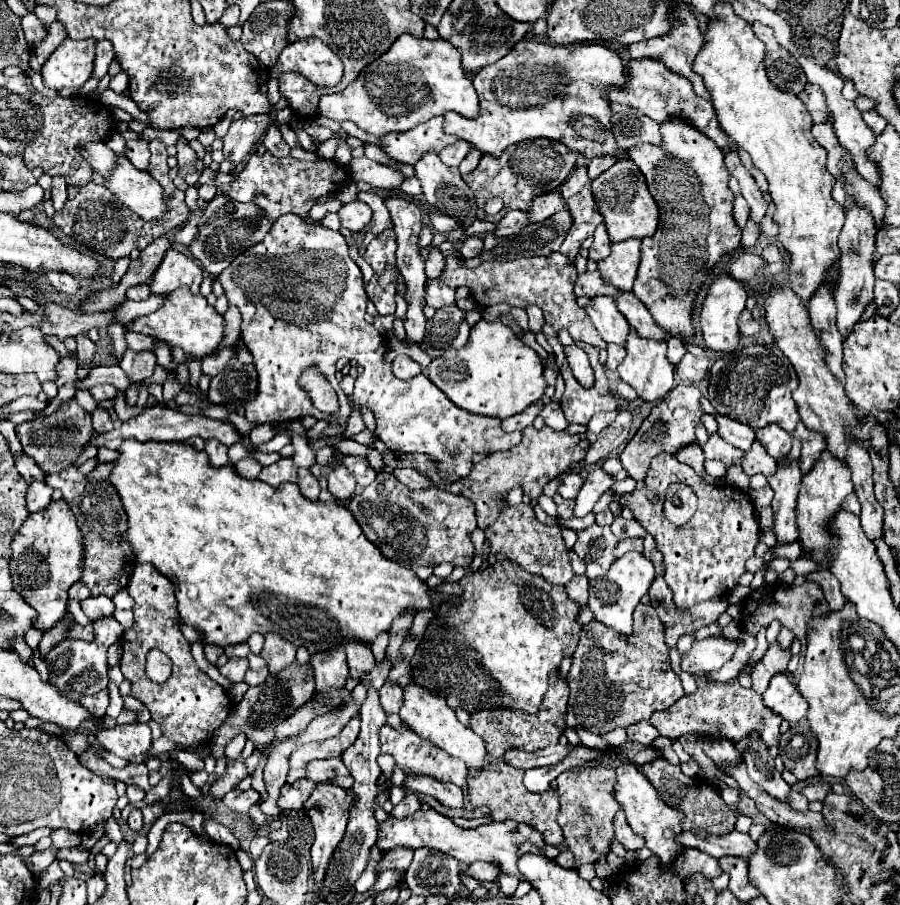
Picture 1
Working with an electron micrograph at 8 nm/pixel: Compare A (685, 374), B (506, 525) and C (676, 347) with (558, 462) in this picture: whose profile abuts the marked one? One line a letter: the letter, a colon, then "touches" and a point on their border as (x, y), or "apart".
A: apart
B: touches (495, 519)
C: apart

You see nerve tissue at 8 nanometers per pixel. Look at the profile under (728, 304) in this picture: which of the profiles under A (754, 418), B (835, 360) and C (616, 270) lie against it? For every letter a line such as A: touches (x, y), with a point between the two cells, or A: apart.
A: touches (731, 352)
B: apart
C: apart

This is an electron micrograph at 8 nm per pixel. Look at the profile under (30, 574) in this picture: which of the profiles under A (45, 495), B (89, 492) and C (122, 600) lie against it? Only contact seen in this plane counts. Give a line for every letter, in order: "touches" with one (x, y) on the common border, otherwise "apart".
A: touches (43, 509)
B: touches (81, 534)
C: apart

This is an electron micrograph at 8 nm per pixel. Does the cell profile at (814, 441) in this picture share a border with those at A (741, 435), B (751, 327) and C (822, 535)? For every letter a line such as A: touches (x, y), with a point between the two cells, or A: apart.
A: apart
B: apart
C: touches (815, 462)

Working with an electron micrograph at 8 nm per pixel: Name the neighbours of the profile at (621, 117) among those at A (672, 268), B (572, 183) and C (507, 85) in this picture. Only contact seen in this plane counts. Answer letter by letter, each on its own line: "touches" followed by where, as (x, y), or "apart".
A: touches (651, 143)
B: apart
C: touches (609, 127)

